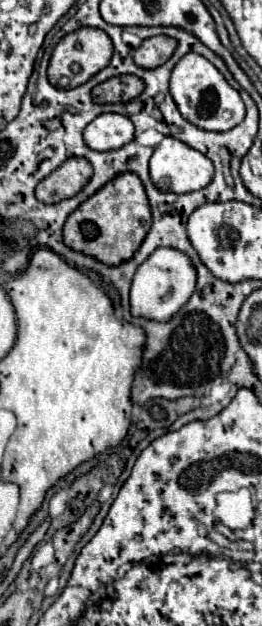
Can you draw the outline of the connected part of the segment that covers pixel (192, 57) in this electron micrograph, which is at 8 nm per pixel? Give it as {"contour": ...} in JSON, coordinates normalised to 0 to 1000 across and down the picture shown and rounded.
{"contour":[[[714,85],[653,117],[653,155],[683,181],[744,203],[782,209],[874,209],[935,187],[920,152],[859,129],[805,97],[752,85]]]}

